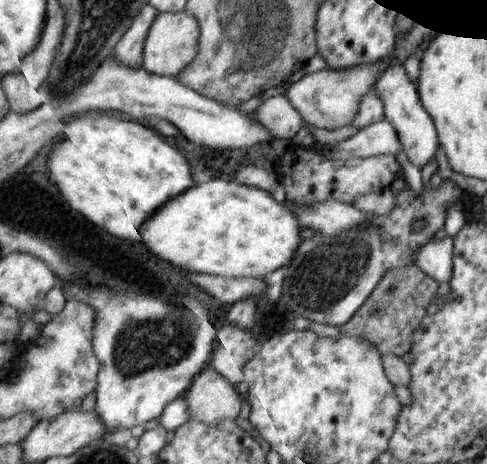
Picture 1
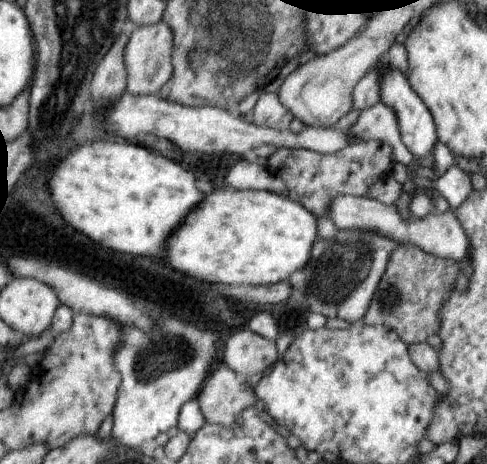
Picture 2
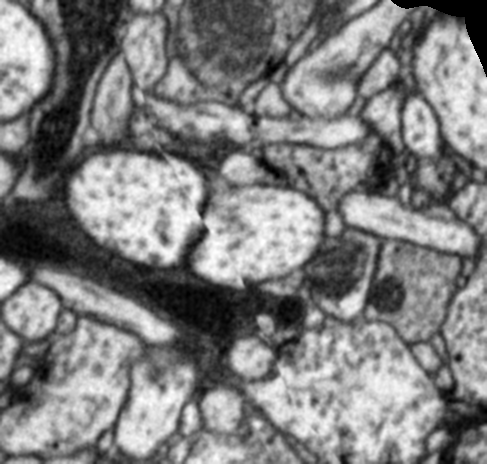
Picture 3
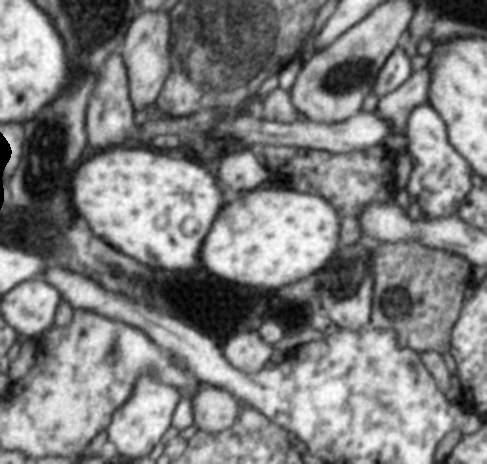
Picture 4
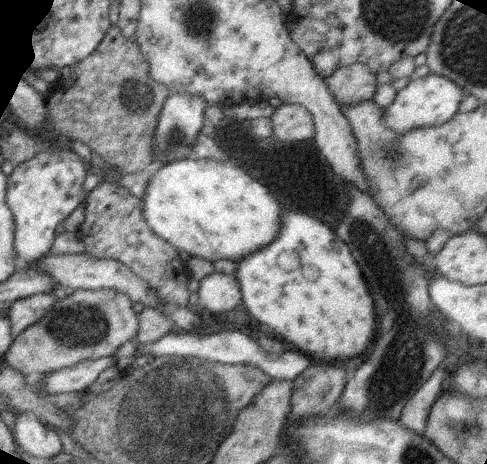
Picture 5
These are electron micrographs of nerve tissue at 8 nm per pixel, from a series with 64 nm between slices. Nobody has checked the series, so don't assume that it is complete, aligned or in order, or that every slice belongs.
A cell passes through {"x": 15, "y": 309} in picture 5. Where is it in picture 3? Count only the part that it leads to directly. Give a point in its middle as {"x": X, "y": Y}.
{"x": 386, "y": 71}

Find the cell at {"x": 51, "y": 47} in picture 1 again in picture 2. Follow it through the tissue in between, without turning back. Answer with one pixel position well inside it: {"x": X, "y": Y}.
{"x": 6, "y": 124}

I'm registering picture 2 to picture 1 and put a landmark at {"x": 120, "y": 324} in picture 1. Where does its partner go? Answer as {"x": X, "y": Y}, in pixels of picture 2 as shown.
{"x": 129, "y": 335}

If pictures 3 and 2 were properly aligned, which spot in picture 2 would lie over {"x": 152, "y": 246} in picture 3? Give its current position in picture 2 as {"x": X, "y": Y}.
{"x": 149, "y": 241}

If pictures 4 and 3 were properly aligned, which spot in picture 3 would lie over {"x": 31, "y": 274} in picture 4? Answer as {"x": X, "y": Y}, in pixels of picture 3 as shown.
{"x": 34, "y": 279}

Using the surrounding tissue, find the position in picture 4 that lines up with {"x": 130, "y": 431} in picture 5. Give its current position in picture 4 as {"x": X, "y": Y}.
{"x": 257, "y": 3}

